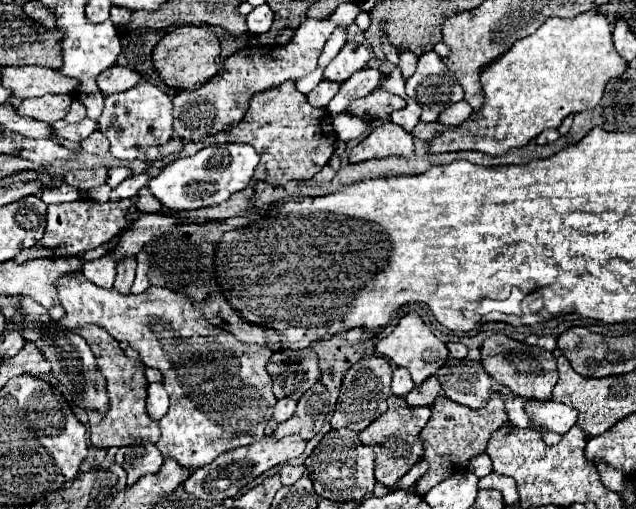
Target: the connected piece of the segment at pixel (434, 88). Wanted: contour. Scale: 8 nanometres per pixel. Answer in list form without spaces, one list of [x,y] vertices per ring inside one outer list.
[[[427,52],[419,58],[417,72],[407,80],[407,96],[423,108],[423,122],[437,122],[445,108],[463,100],[463,88],[443,58]]]

